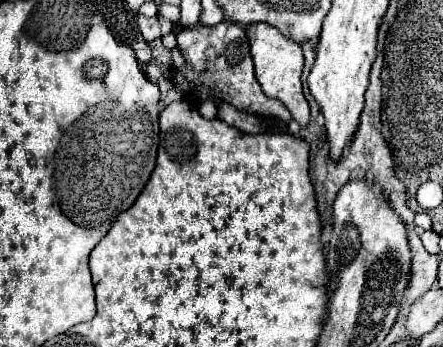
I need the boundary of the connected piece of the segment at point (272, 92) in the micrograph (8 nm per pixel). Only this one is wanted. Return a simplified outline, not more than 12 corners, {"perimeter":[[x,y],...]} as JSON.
{"perimeter":[[270,24],[246,36],[256,80],[306,126],[302,48]]}

